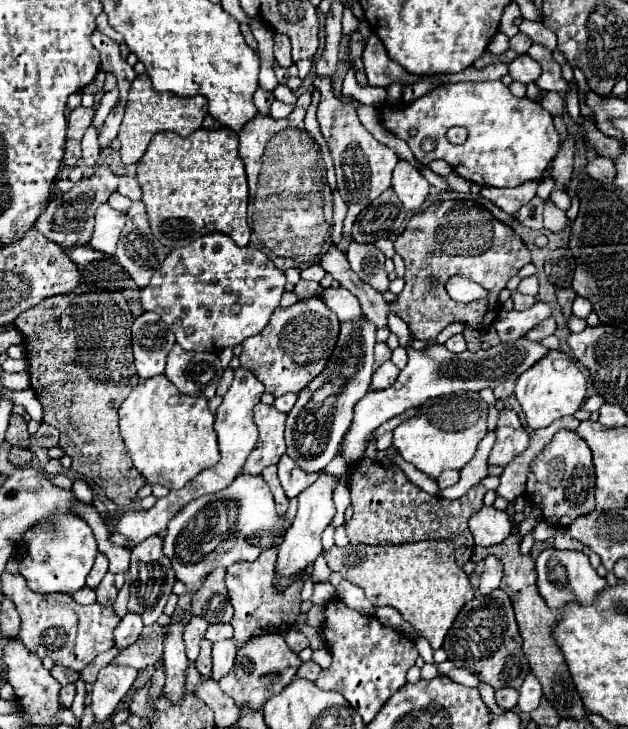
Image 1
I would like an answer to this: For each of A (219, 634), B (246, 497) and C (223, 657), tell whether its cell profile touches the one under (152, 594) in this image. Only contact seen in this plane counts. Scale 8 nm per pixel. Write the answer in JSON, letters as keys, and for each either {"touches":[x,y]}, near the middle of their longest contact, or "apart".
{"A":"apart","B":{"touches":[168,558]},"C":"apart"}

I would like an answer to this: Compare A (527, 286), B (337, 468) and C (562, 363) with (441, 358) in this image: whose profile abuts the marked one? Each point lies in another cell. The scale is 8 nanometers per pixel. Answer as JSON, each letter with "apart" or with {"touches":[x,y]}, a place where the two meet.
{"A":"apart","B":{"touches":[343,459]},"C":{"touches":[532,365]}}

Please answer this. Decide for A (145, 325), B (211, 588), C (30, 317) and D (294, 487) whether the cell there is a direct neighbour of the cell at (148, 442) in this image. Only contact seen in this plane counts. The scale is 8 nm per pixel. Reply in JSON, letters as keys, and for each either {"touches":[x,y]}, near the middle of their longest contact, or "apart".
{"A":{"touches":[152,377]},"B":"apart","C":{"touches":[124,441]},"D":"apart"}

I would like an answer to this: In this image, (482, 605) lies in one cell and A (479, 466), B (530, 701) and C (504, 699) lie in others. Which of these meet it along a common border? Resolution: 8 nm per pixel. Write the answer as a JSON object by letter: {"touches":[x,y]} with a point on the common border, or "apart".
{"A":"apart","B":{"touches":[523,680]},"C":{"touches":[509,687]}}

